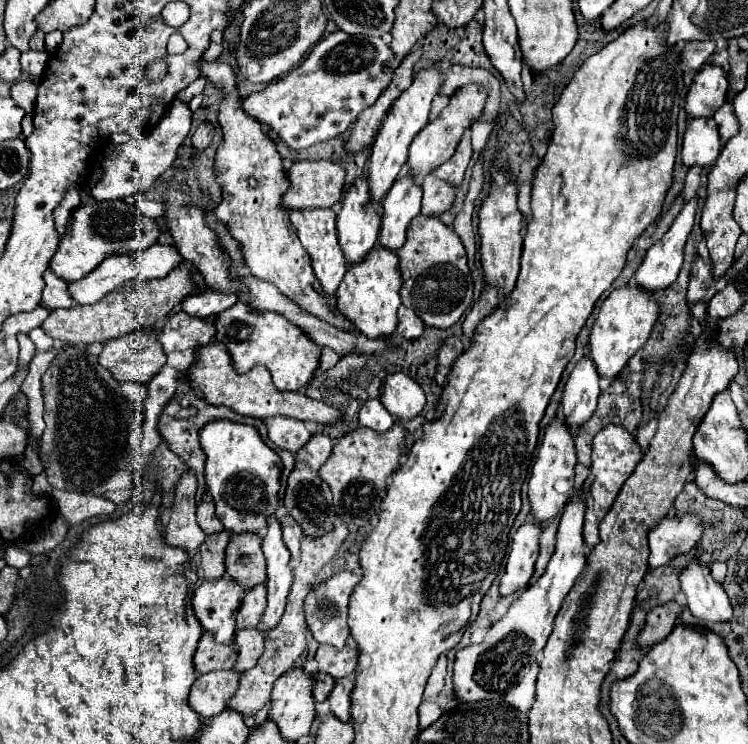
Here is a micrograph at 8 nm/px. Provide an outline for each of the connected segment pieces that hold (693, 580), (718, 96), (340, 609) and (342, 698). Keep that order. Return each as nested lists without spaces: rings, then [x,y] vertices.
[[[690,561],[680,573],[682,591],[690,613],[704,623],[726,623],[732,619],[732,605],[726,591],[712,579],[710,569],[698,561]]]
[[[704,65],[690,85],[684,109],[688,117],[712,117],[726,103],[726,71],[716,65]]]
[[[340,571],[336,575],[332,575],[330,579],[322,581],[316,585],[314,591],[310,591],[304,599],[304,613],[306,613],[306,623],[308,623],[308,629],[312,631],[312,637],[322,643],[322,645],[332,645],[336,649],[342,649],[350,637],[350,631],[348,631],[348,623],[346,623],[346,617],[348,617],[348,599],[350,599],[350,593],[352,589],[356,587],[360,577],[356,577],[354,573],[350,571]]]
[[[346,675],[344,679],[334,681],[334,689],[328,695],[328,703],[330,703],[330,711],[340,719],[340,721],[350,721],[350,693],[352,693],[352,683],[350,683],[350,675]]]

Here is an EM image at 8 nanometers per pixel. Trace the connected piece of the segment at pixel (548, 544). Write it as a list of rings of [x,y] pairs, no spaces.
[[[556,515],[556,517],[554,517],[550,523],[546,523],[544,529],[542,529],[542,535],[540,535],[540,555],[538,555],[538,561],[536,561],[536,571],[534,571],[534,575],[532,575],[530,581],[536,581],[536,579],[544,573],[544,569],[546,569],[546,565],[548,565],[552,553],[554,553],[558,523],[560,523],[560,515]]]

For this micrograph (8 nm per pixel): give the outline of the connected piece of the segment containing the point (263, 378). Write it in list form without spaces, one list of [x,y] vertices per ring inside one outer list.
[[[218,341],[198,347],[190,369],[182,377],[188,379],[190,383],[194,381],[198,385],[206,403],[226,405],[232,411],[246,415],[246,417],[266,419],[266,417],[274,417],[274,415],[286,415],[292,419],[316,421],[316,423],[336,423],[338,421],[338,411],[334,411],[334,407],[326,407],[326,403],[314,401],[314,399],[306,397],[304,393],[278,391],[270,379],[270,371],[264,365],[252,367],[248,373],[238,373],[232,365],[228,349]]]

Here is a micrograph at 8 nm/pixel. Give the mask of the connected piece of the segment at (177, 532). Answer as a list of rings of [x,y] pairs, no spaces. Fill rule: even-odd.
[[[184,471],[180,481],[176,483],[174,491],[174,503],[170,521],[166,527],[166,541],[174,547],[182,547],[192,557],[192,565],[196,565],[198,547],[204,543],[206,535],[198,527],[196,521],[196,477],[192,471]]]

